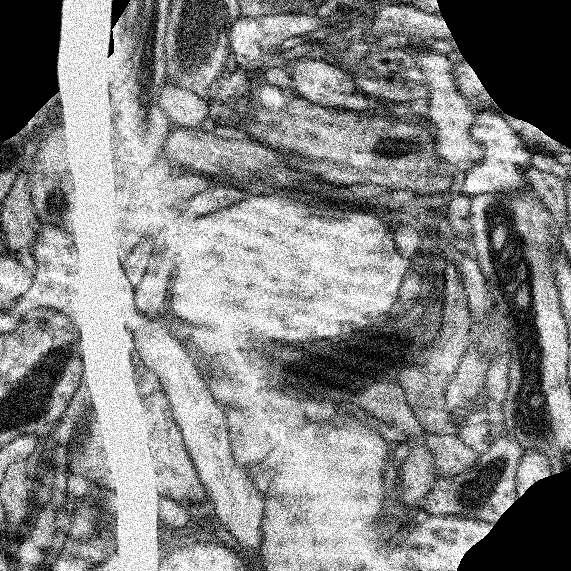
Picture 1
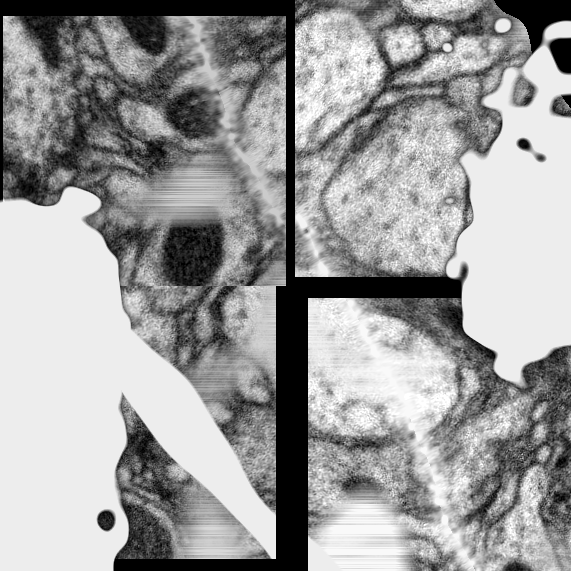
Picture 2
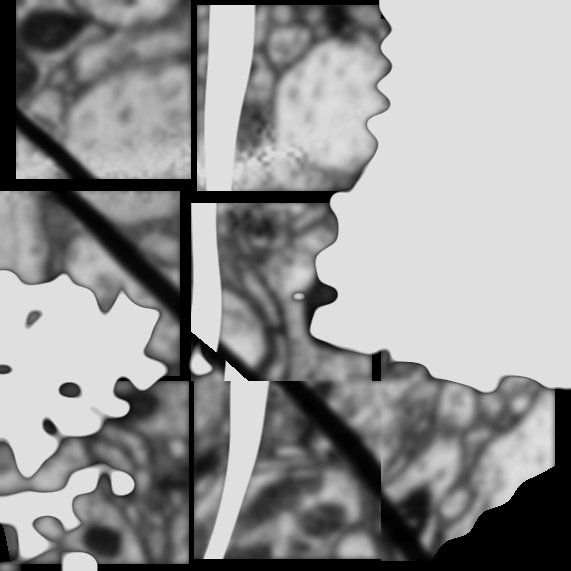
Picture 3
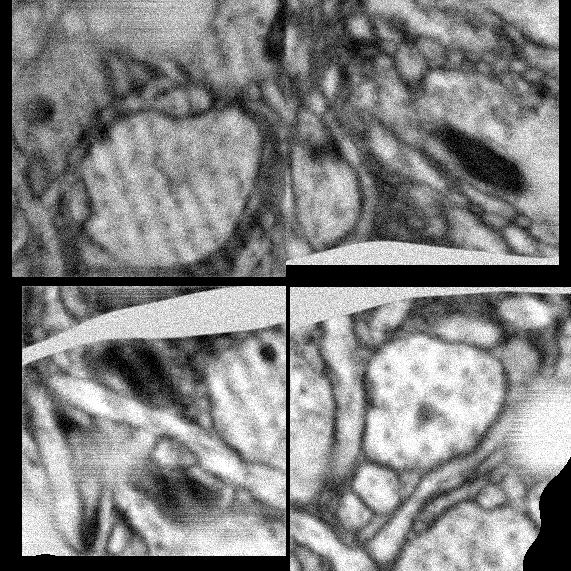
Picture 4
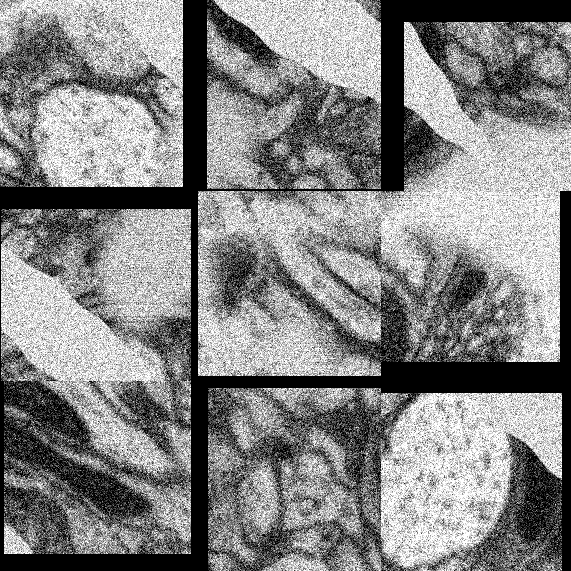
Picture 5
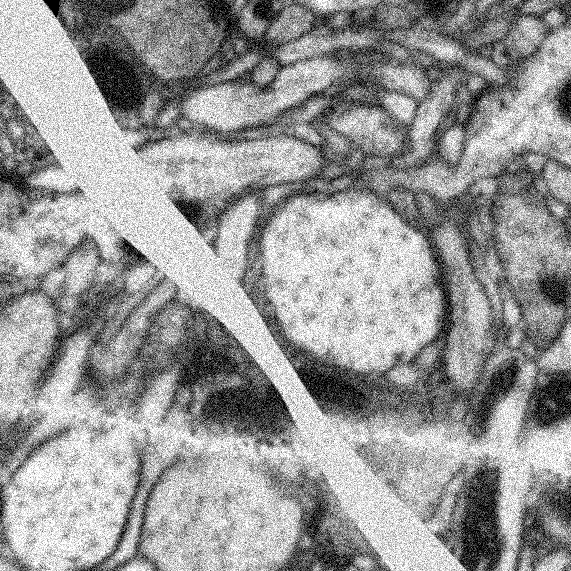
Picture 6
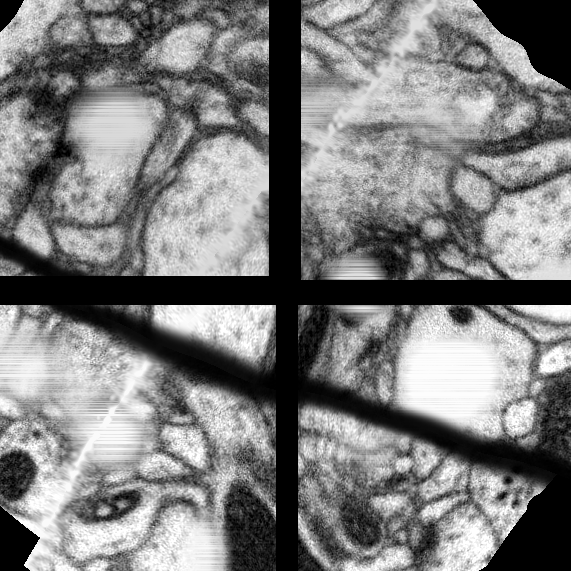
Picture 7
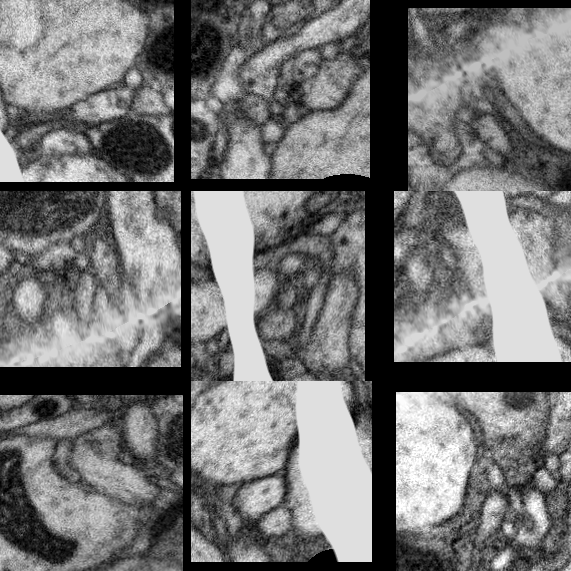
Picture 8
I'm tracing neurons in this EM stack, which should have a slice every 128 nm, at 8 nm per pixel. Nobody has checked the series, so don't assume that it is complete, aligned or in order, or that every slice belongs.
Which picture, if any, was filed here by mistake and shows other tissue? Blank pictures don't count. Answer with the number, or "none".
none

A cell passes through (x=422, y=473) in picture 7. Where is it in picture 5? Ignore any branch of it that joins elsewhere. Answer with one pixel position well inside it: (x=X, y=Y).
(x=550, y=66)

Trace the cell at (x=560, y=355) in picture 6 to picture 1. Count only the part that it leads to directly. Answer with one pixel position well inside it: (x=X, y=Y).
(x=451, y=114)

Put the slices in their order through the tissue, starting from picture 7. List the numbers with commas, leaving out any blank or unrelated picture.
7, 6, 5, 1, 4, 8, 2, 3

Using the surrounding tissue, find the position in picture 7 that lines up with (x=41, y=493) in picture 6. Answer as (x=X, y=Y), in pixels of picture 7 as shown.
(x=568, y=198)

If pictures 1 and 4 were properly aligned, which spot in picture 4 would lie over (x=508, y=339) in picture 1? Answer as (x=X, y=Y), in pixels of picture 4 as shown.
(x=50, y=363)

